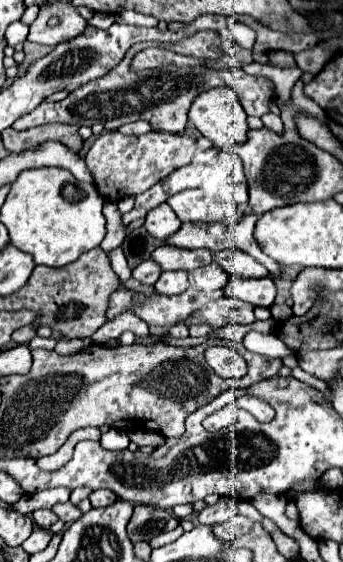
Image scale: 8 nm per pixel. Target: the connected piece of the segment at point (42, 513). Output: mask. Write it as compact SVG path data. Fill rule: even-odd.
M36 510L36 512L32 512L32 520L34 520L40 528L50 530L50 526L58 520L58 516L56 516L52 510Z

